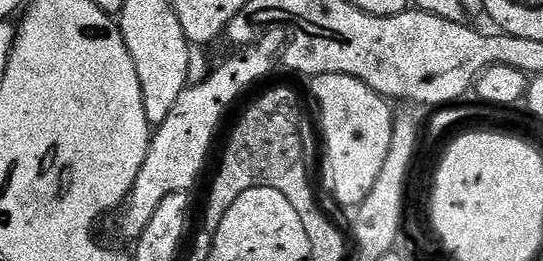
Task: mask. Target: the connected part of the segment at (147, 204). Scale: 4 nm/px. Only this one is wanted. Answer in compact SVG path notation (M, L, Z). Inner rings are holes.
M269 32L259 42L236 52L220 67L218 65L208 75L204 83L189 86L178 96L174 108L170 108L170 116L155 127L148 143L148 155L134 180L132 190L119 207L116 218L116 234L125 238L128 244L135 243L137 238L146 232L146 224L150 224L154 212L158 212L158 204L166 200L166 196L174 196L174 192L191 191L196 177L204 170L208 162L208 153L212 150L212 141L216 138L216 129L228 110L228 105L243 92L247 86L264 78L275 66L278 66L278 55L286 41L280 32Z

